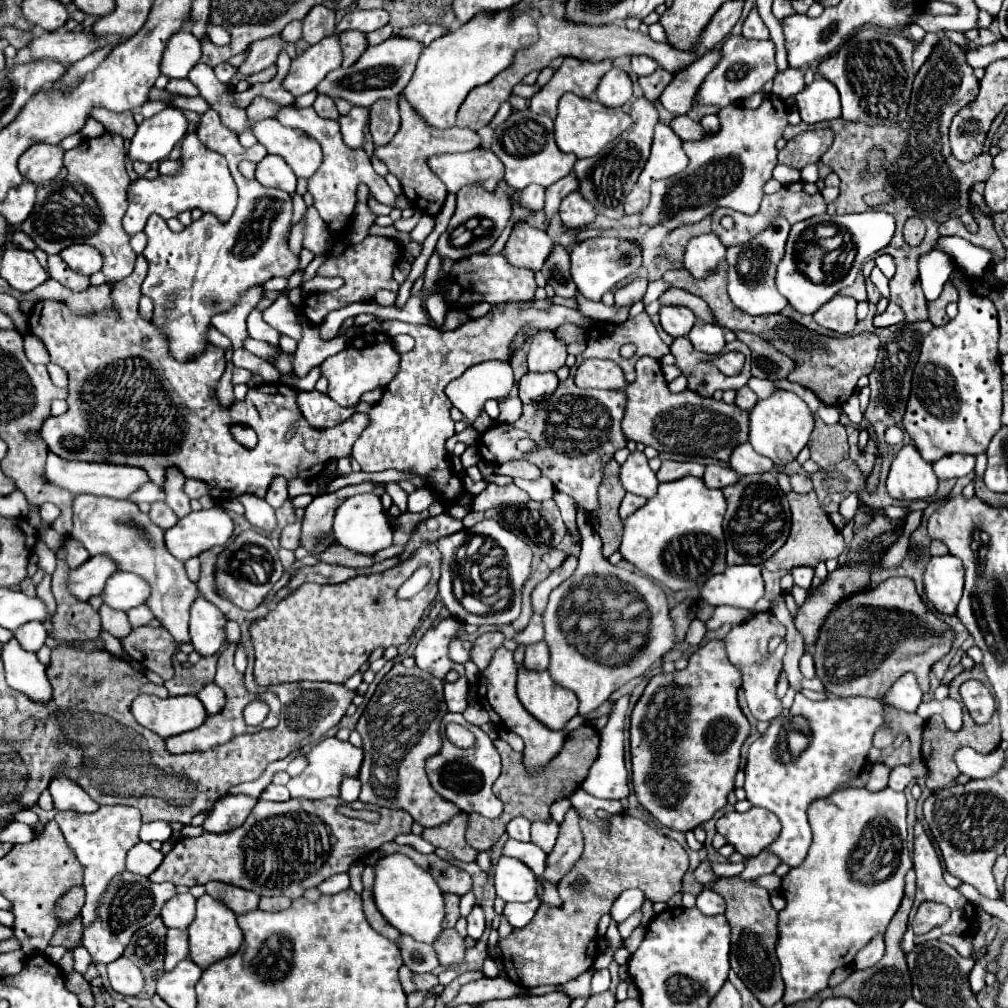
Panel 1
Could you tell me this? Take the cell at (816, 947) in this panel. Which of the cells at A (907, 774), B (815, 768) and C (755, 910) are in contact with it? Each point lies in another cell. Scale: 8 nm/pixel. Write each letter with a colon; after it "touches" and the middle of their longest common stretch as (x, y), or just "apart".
A: touches (895, 790)
B: touches (809, 822)
C: touches (777, 957)

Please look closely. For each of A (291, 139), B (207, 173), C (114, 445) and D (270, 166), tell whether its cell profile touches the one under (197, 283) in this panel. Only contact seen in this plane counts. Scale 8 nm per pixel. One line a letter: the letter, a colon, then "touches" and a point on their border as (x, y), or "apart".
A: touches (264, 146)
B: touches (231, 176)
C: touches (170, 351)
D: touches (272, 187)

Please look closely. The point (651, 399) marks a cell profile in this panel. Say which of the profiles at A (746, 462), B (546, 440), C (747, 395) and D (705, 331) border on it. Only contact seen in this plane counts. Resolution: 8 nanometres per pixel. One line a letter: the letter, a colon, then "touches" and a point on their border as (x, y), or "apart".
A: touches (735, 448)
B: touches (623, 413)
C: touches (741, 408)
D: apart

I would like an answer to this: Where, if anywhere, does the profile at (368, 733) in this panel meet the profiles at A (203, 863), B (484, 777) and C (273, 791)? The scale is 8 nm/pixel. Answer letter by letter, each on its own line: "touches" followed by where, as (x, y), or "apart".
A: touches (397, 808)
B: touches (429, 779)
C: apart

